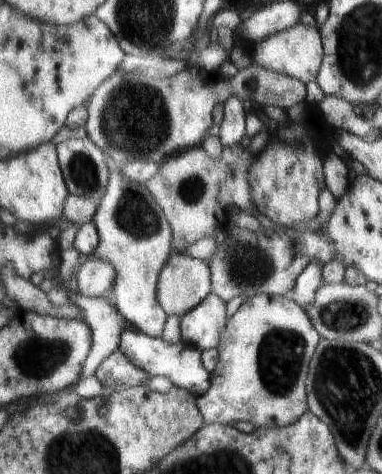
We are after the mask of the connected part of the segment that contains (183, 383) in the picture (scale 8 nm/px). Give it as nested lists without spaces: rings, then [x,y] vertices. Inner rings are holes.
[[[123,330],[120,335],[119,349],[132,364],[144,369],[150,377],[166,376],[177,387],[188,389],[198,396],[210,388],[210,375],[203,365],[200,350],[184,342],[171,345],[162,338],[151,337],[140,331]]]

